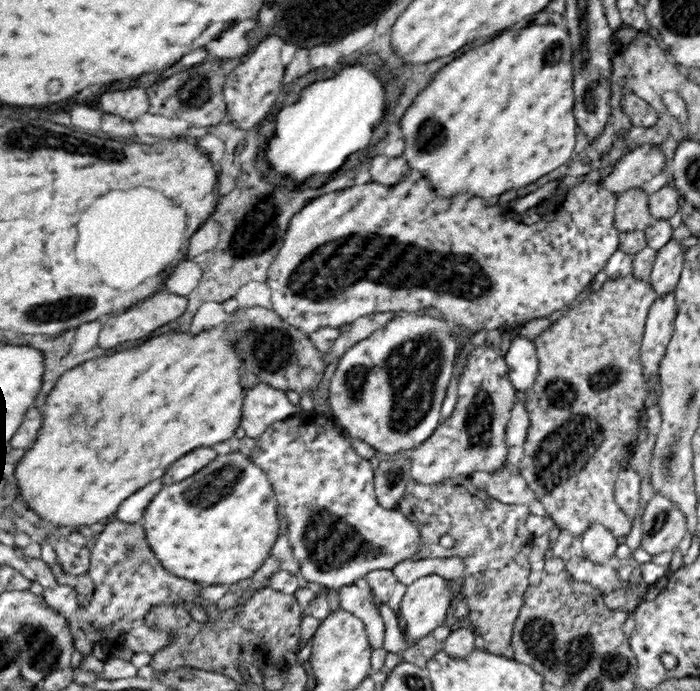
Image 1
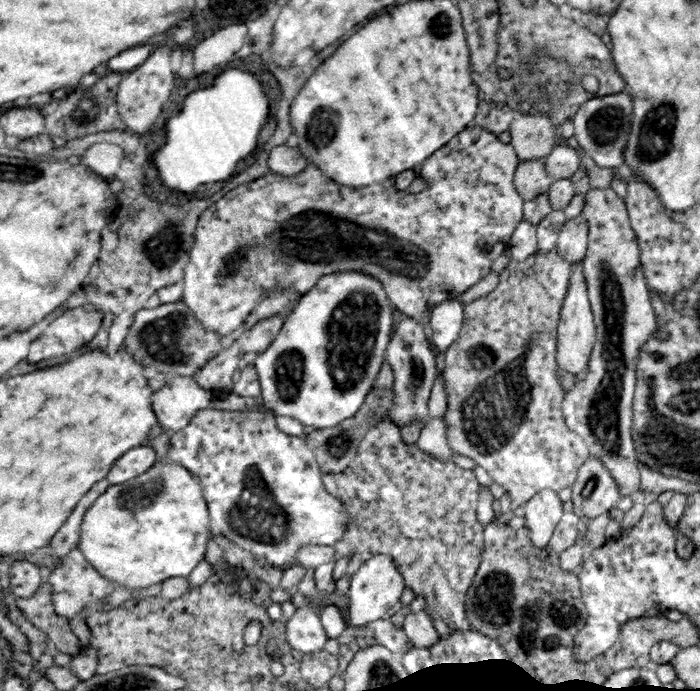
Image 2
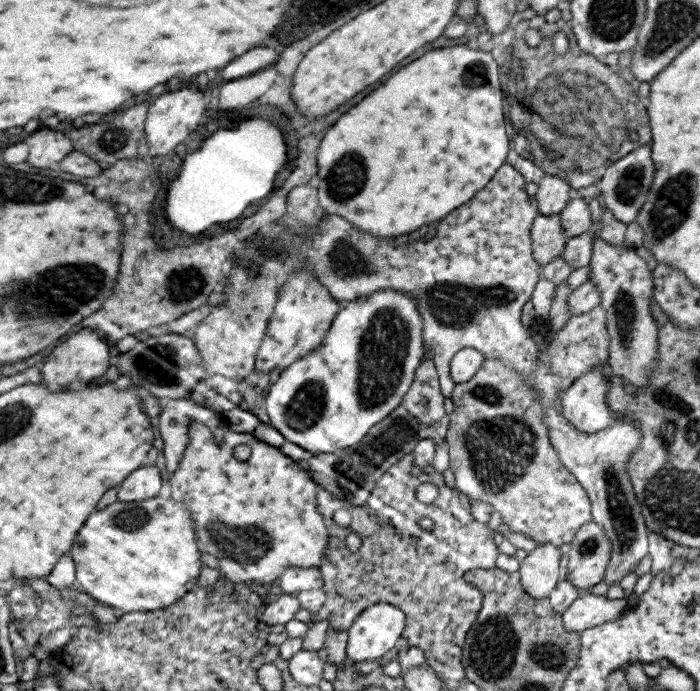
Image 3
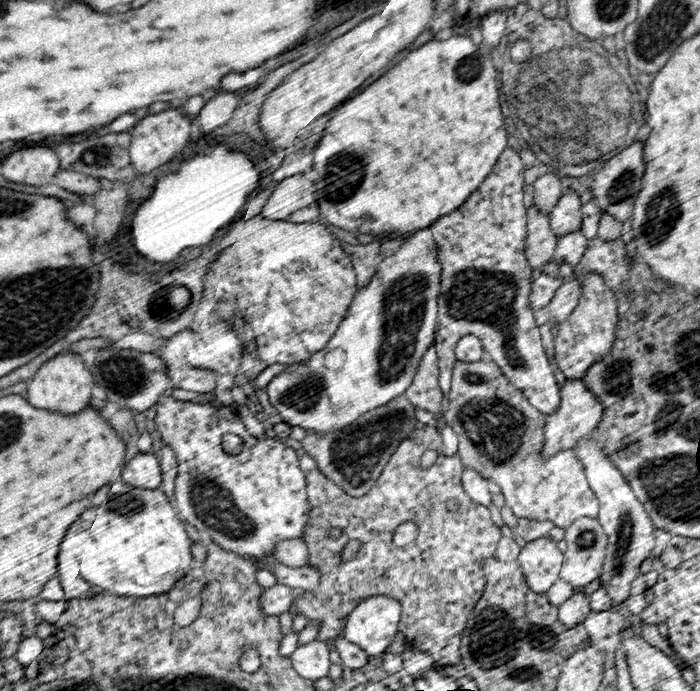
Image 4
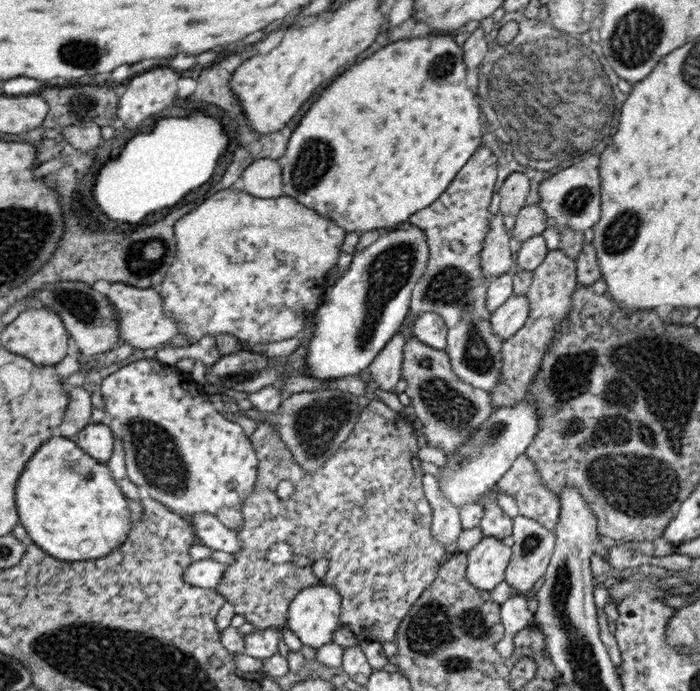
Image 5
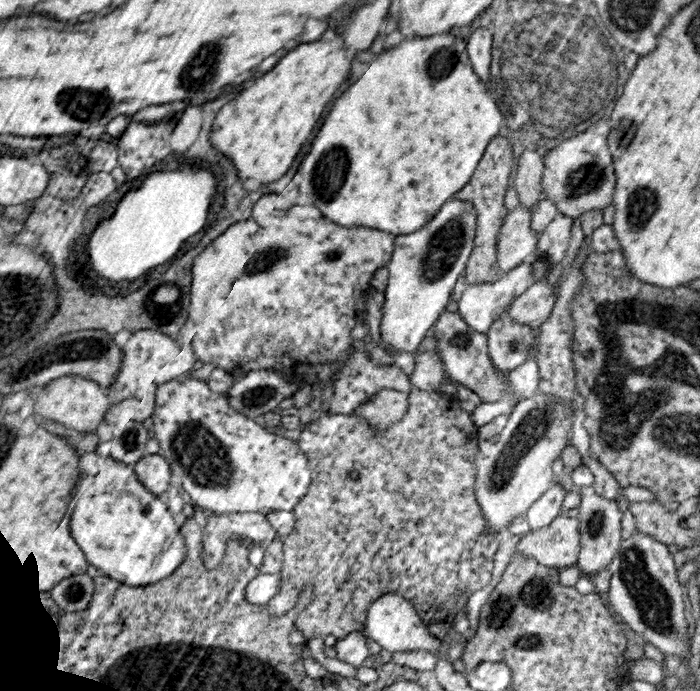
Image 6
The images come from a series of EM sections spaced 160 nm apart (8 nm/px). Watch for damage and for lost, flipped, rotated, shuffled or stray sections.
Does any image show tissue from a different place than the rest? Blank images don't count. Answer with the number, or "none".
none

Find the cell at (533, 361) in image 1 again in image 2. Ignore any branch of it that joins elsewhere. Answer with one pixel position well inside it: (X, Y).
(445, 320)

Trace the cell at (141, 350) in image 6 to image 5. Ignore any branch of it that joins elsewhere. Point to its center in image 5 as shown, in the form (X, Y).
(140, 320)

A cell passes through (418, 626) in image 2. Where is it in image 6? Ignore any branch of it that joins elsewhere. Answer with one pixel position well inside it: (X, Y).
(490, 678)

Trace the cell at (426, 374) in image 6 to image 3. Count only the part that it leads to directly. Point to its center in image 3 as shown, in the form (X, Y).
(423, 400)

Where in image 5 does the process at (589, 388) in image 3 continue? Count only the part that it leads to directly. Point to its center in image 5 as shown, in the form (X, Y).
(469, 474)

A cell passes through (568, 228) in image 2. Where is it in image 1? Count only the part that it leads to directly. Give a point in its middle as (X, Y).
(668, 262)

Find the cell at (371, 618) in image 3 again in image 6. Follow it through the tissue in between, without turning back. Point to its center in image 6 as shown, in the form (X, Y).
(390, 622)

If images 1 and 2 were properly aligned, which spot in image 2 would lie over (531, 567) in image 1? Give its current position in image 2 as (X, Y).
(484, 533)

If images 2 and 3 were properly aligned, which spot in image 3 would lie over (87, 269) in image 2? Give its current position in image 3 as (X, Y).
(114, 288)

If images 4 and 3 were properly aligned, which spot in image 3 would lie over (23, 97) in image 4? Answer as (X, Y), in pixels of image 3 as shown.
(30, 85)

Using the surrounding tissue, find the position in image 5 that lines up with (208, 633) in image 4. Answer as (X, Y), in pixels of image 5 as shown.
(157, 607)

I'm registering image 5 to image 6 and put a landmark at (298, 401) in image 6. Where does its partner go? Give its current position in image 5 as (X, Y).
(242, 391)

